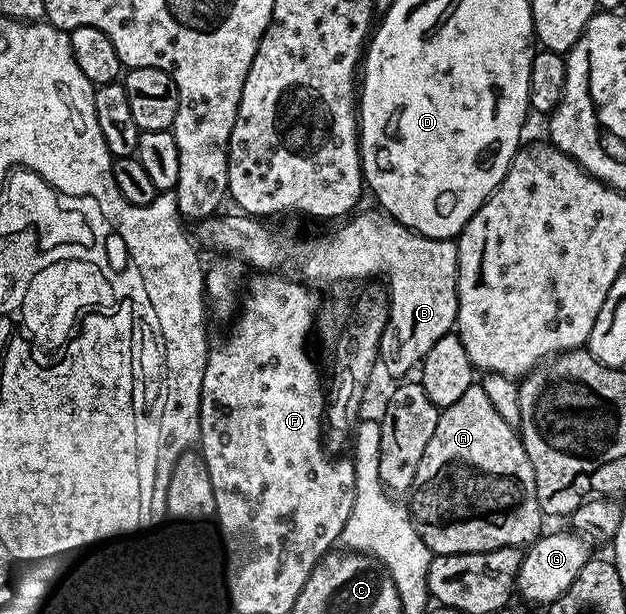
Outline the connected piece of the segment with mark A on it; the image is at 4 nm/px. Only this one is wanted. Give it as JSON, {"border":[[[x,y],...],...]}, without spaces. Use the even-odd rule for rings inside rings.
{"border":[[[480,384],[466,388],[454,404],[439,411],[439,416],[438,428],[434,428],[434,436],[430,436],[426,452],[422,452],[422,464],[418,464],[414,484],[406,498],[406,507],[418,536],[429,546],[433,555],[484,553],[507,546],[524,548],[535,542],[542,530],[542,515],[536,499],[534,468],[526,456],[524,439],[517,427],[503,418],[494,404],[490,404],[490,396]],[[451,466],[473,470],[476,474],[466,475],[464,482],[440,482],[440,477]]]}

